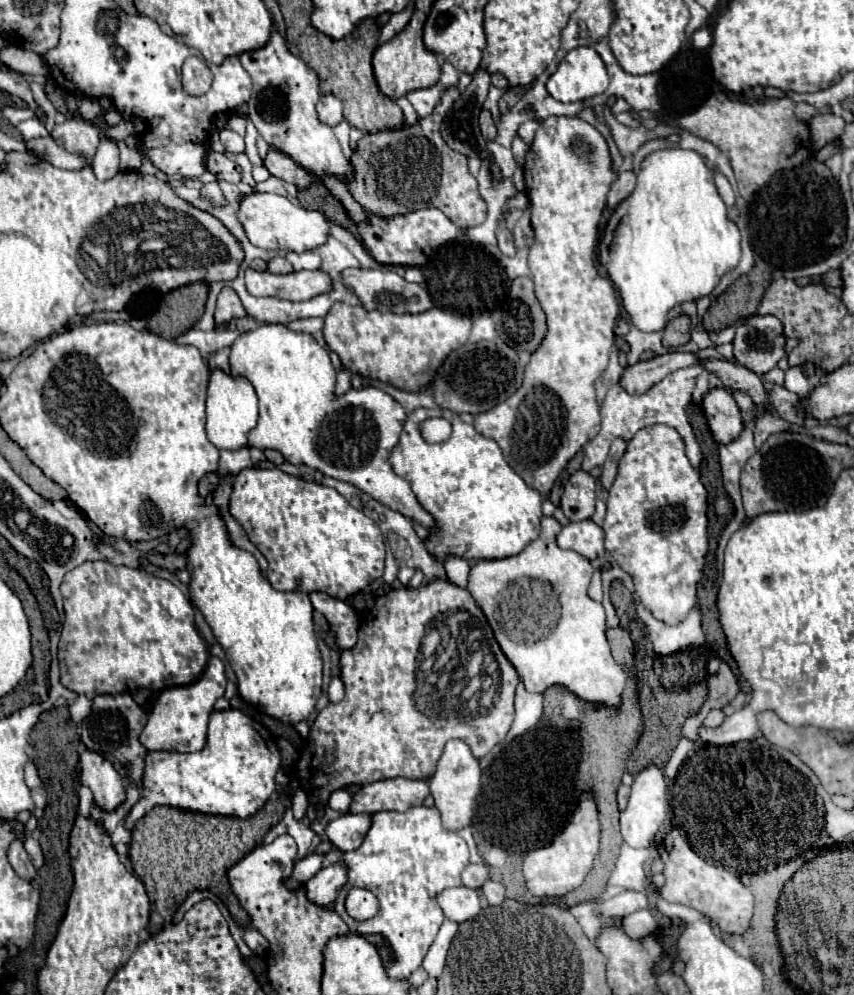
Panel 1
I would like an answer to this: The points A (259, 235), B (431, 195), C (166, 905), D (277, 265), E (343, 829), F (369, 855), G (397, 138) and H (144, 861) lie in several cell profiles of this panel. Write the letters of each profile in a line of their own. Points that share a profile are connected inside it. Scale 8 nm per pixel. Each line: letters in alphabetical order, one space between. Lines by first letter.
A
B G
C H
D
E
F

